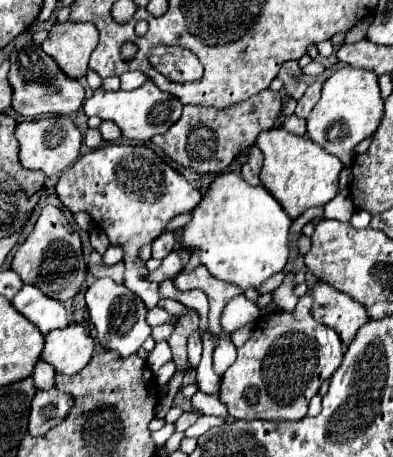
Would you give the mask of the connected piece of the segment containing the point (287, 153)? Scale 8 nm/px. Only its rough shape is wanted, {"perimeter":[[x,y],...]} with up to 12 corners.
{"perimeter":[[285,128],[257,136],[291,220],[335,198],[341,160]]}

